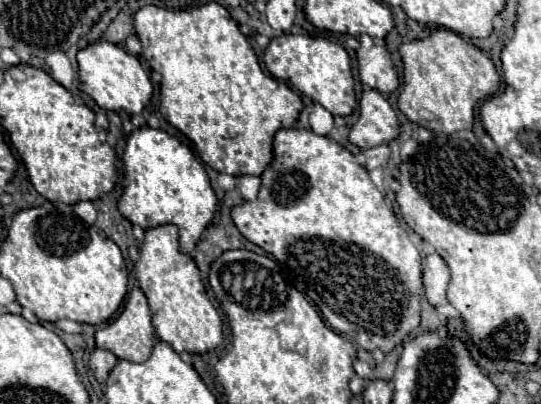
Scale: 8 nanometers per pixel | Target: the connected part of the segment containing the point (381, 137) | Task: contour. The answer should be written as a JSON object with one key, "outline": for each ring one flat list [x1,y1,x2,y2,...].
{"outline":[[367,88,359,100,359,120,349,132,349,142,367,150,395,140,399,122,391,104,377,90]]}

